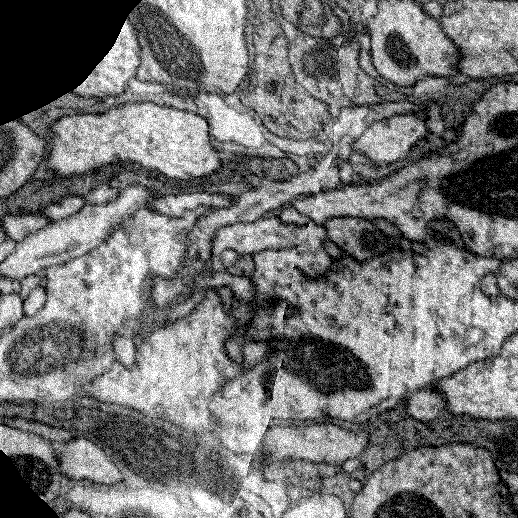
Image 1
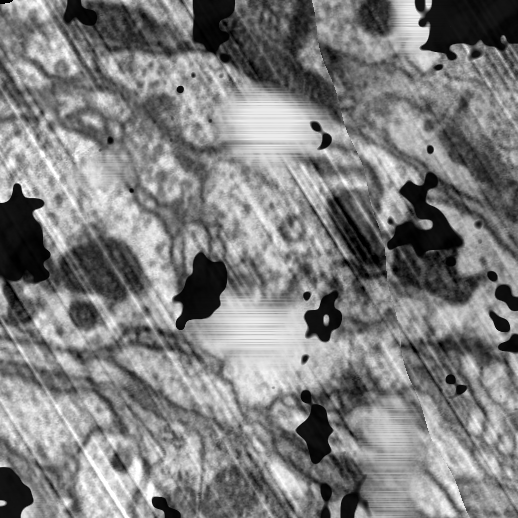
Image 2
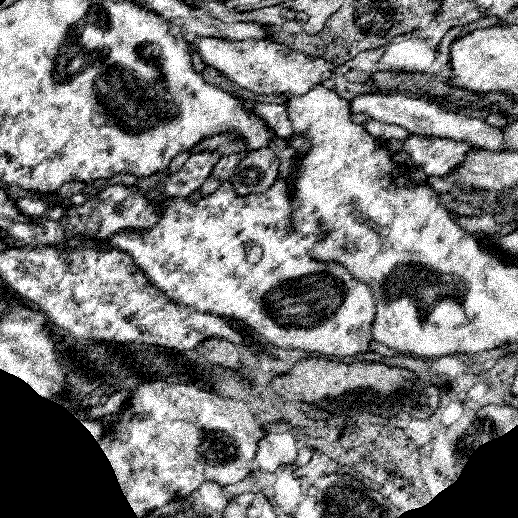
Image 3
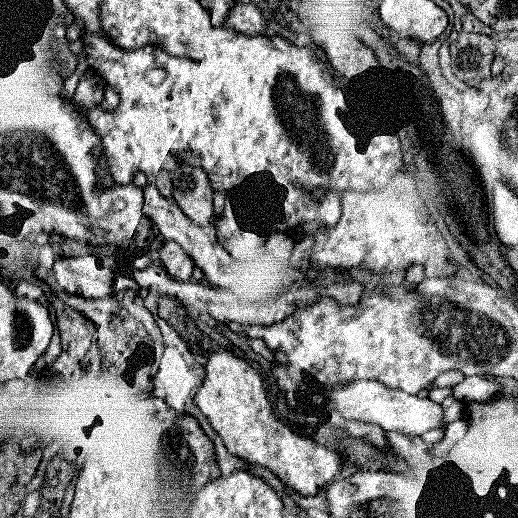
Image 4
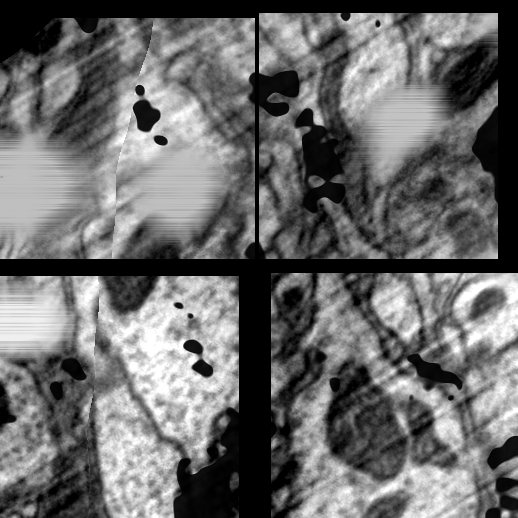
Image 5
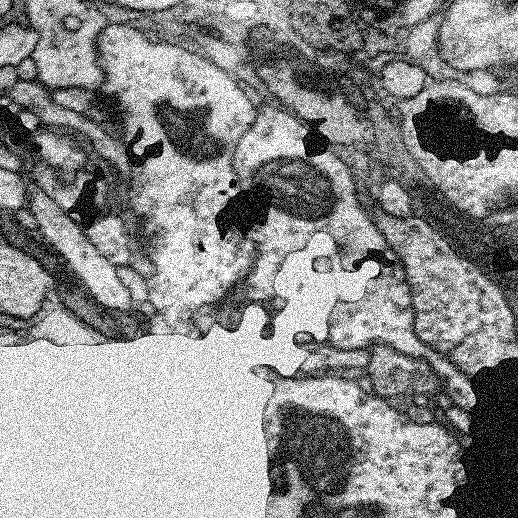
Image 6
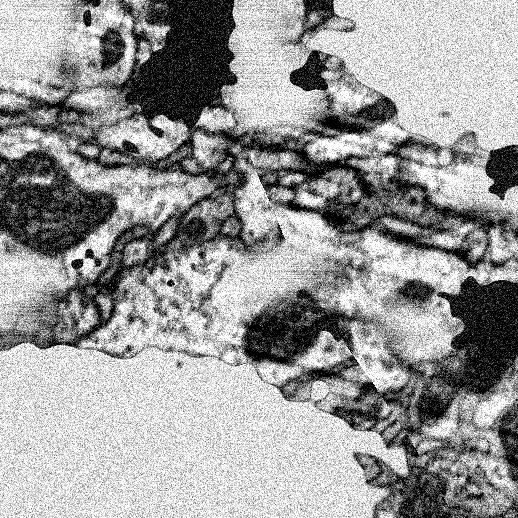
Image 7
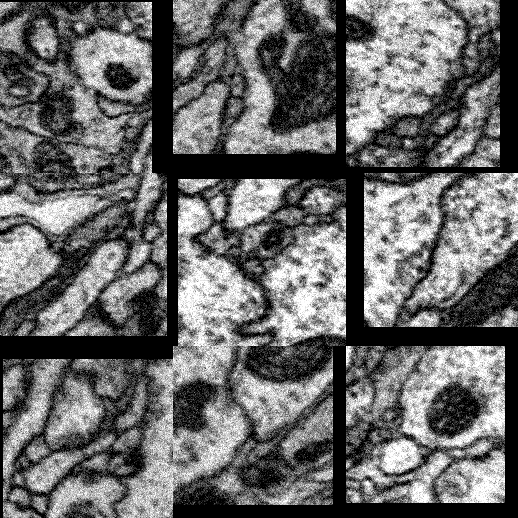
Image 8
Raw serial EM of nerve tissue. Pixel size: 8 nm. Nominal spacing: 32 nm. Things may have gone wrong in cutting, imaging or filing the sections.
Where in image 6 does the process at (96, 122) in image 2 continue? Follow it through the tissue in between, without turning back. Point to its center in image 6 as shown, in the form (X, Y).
(459, 417)

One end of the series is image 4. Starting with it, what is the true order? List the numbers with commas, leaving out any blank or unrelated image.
4, 1, 5, 7, 8, 6, 3, 2

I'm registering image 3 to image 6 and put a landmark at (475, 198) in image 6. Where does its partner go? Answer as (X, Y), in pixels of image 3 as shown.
(152, 396)

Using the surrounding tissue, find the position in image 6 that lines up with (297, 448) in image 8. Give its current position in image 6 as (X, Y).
(297, 90)

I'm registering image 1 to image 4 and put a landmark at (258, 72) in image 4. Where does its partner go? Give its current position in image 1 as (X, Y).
(387, 370)

